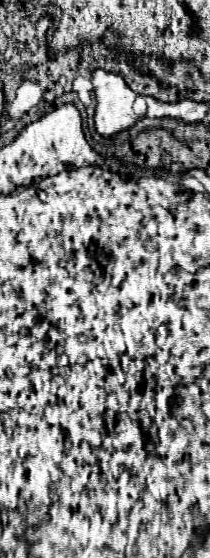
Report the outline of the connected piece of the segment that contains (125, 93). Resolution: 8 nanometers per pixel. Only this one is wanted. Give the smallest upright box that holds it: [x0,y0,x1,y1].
[92,69,138,139]

